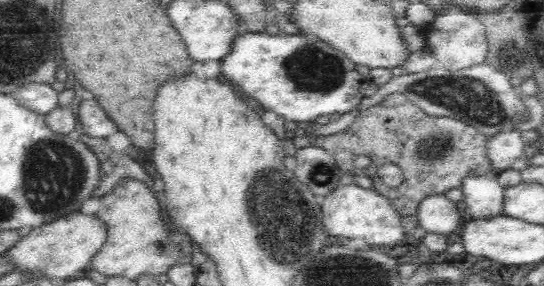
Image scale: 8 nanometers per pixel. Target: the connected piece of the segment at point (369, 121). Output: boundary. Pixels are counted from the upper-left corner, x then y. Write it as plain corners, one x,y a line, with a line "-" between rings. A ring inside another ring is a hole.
399,93
388,94
379,104
361,111
344,131
311,139
310,146
326,150
347,176
370,178
373,192
387,195
401,216
417,215
421,202
427,196
443,196
453,188
463,187
464,180
469,176
487,177
493,171
493,159
489,157
488,140
476,128
448,116
427,114
419,106
413,104
413,101
-
359,154
371,158
372,164
363,170
358,170
353,165
353,158
-
385,163
397,164
403,171
404,180
397,190
390,190
378,177
377,169

